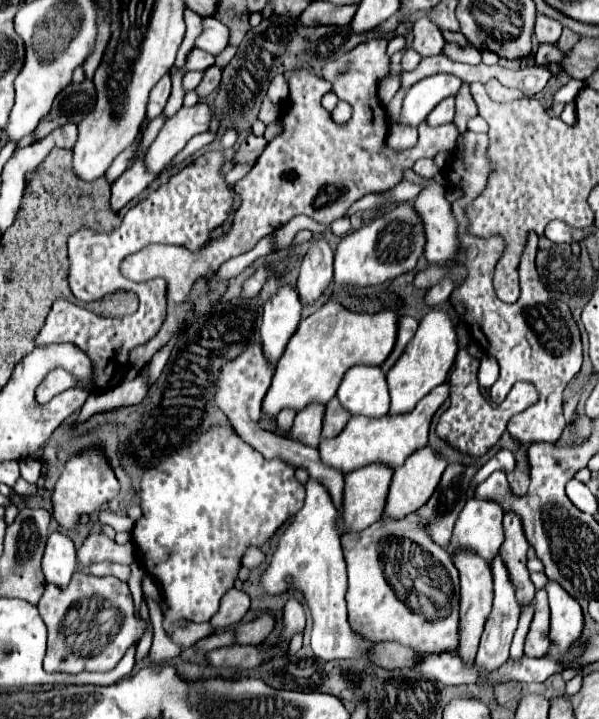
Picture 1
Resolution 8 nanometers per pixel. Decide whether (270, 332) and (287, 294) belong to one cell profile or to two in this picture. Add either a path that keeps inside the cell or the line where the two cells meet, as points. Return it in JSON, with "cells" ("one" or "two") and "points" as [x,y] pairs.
{"cells":"one","points":[[275,330]]}

